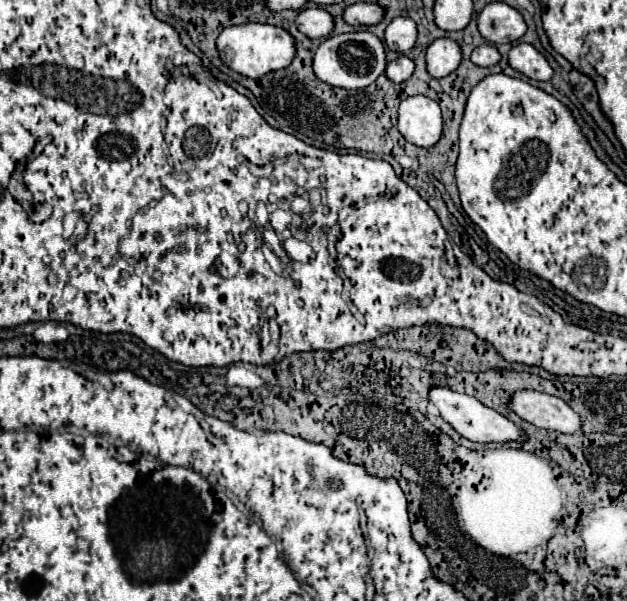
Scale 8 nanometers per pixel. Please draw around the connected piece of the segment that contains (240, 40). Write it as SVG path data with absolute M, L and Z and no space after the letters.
M244 23L244 25L232 25L220 33L218 51L220 51L222 61L230 69L246 77L260 79L262 75L284 69L292 63L292 59L296 57L296 41L282 27L268 25L268 23Z

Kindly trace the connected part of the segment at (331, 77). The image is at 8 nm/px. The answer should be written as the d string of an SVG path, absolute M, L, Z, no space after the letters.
M356 31L328 37L314 55L314 73L328 85L342 89L362 89L374 83L386 69L386 53L382 41L370 31Z

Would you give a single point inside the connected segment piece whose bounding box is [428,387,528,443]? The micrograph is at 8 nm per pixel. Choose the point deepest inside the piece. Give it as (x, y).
(471, 419)

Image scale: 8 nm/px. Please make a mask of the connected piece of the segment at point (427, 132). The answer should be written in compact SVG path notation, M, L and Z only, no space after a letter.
M424 95L408 97L398 109L398 129L418 147L434 147L442 135L442 115L436 101Z

